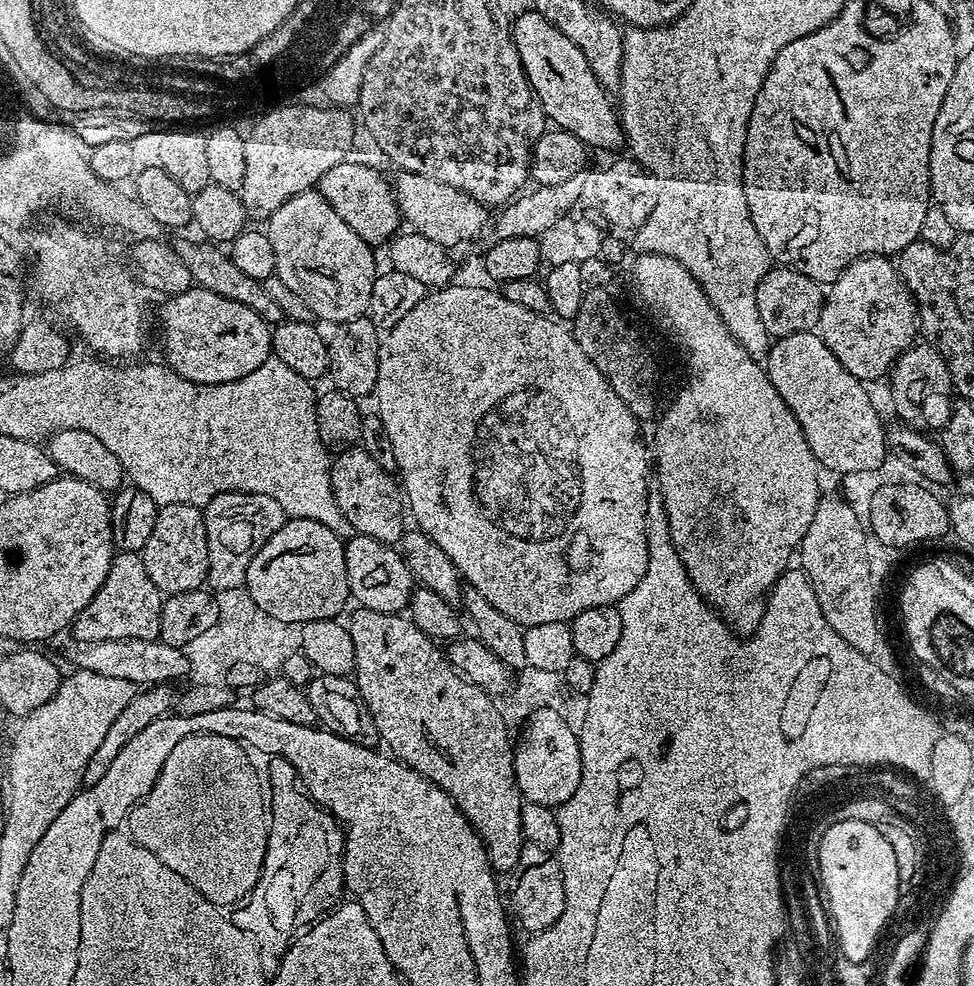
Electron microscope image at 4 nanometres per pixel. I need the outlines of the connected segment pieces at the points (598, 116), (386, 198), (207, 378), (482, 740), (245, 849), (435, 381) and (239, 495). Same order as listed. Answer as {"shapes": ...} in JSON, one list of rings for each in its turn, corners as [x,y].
{"shapes":[[[[526,10],[510,24],[512,41],[520,55],[526,78],[532,93],[540,99],[544,115],[552,120],[557,129],[574,134],[589,149],[601,148],[612,152],[624,148],[626,137],[617,109],[608,101],[609,93],[599,84],[582,50],[566,38],[558,27],[552,25],[542,14]]],[[[346,159],[338,166],[326,170],[320,179],[318,191],[330,206],[334,206],[338,218],[342,218],[342,222],[346,222],[346,226],[358,234],[358,238],[373,246],[387,245],[402,228],[400,207],[396,204],[393,185],[389,177],[387,180],[378,169],[368,164],[355,164],[354,160]]],[[[193,286],[182,294],[169,296],[160,308],[160,340],[164,343],[163,363],[177,372],[182,378],[199,384],[221,384],[234,382],[238,378],[246,378],[253,370],[258,370],[262,362],[272,356],[272,328],[250,306],[242,306],[242,302],[234,302],[230,298],[222,298],[222,294],[214,294],[210,290]]],[[[357,607],[355,611],[352,620],[347,621],[347,625],[350,638],[354,638],[356,692],[370,710],[370,718],[374,718],[374,726],[378,726],[378,734],[383,747],[401,764],[410,766],[419,776],[424,776],[430,782],[434,782],[434,786],[438,786],[440,791],[445,792],[456,803],[458,810],[462,810],[462,814],[470,822],[470,826],[480,835],[480,843],[484,849],[487,863],[496,872],[501,868],[516,866],[526,843],[522,834],[522,797],[514,778],[514,762],[512,761],[514,740],[511,735],[508,737],[508,724],[504,721],[503,714],[496,709],[497,701],[488,693],[483,692],[477,684],[471,684],[463,674],[457,672],[452,663],[448,661],[447,655],[442,651],[441,645],[424,634],[407,615],[398,612],[379,612],[362,607]]],[[[207,732],[187,736],[170,750],[170,758],[166,758],[158,782],[154,782],[152,789],[141,798],[142,806],[129,812],[126,831],[143,848],[150,850],[162,866],[182,872],[212,900],[235,900],[251,887],[259,872],[265,827],[260,823],[258,799],[265,787],[265,781],[253,776],[240,748],[226,737],[210,736]]],[[[458,282],[447,287],[437,287],[435,290],[429,291],[418,302],[418,306],[414,306],[414,310],[410,310],[410,314],[406,314],[406,318],[402,318],[402,322],[398,322],[398,326],[387,329],[383,333],[380,342],[380,357],[378,358],[375,400],[375,411],[382,418],[382,426],[386,426],[386,434],[390,434],[390,446],[394,446],[398,480],[402,485],[407,511],[410,513],[411,519],[412,516],[416,519],[415,527],[437,543],[457,568],[463,581],[469,587],[478,590],[478,594],[484,595],[486,602],[493,604],[497,610],[502,610],[502,614],[506,614],[506,618],[514,618],[514,622],[525,626],[542,626],[542,622],[566,624],[578,614],[582,614],[582,610],[590,610],[590,606],[619,605],[620,599],[626,594],[630,594],[630,590],[634,590],[634,586],[638,586],[638,582],[642,582],[642,574],[646,574],[646,562],[648,561],[646,506],[650,491],[650,485],[648,485],[648,480],[650,484],[650,448],[649,445],[648,448],[644,445],[644,440],[640,437],[641,421],[637,420],[636,415],[628,409],[626,402],[622,402],[622,398],[618,398],[618,394],[614,394],[614,386],[610,386],[610,382],[604,377],[602,370],[598,370],[598,366],[594,366],[594,362],[590,362],[590,358],[586,358],[582,346],[578,346],[571,331],[559,319],[553,318],[551,315],[539,316],[530,310],[525,310],[522,306],[517,306],[514,302],[506,302],[506,298],[500,295],[499,291],[493,289],[491,292],[488,288],[471,288],[468,284],[458,284]]],[[[223,492],[218,494],[209,504],[203,505],[204,521],[206,522],[206,542],[208,543],[208,579],[209,589],[221,592],[244,588],[246,570],[250,570],[250,562],[254,562],[254,554],[262,550],[262,546],[273,536],[285,522],[284,511],[274,498],[266,498],[266,494],[253,492]]]]}

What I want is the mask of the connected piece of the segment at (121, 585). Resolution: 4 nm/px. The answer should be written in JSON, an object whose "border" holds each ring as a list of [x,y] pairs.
{"border":[[[117,551],[110,562],[110,574],[106,582],[90,598],[90,606],[82,610],[70,625],[70,634],[83,644],[106,642],[107,640],[159,640],[160,615],[165,597],[154,586],[150,574],[146,574],[144,557],[138,552]]]}

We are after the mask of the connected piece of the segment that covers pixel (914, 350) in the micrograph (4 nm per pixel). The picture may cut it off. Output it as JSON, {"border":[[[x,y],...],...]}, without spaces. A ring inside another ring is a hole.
{"border":[[[920,342],[906,349],[906,351],[901,352],[899,358],[896,359],[895,364],[892,366],[890,373],[891,380],[892,404],[896,407],[897,414],[904,419],[901,421],[907,427],[925,434],[936,434],[946,426],[954,403],[954,372],[953,369],[946,366],[942,354],[938,354],[938,350],[934,350],[931,344]]]}

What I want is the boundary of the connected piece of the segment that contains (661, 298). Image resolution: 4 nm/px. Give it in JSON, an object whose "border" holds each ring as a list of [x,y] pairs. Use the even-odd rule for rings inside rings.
{"border":[[[649,251],[647,254],[640,254],[637,258],[636,265],[632,268],[632,276],[636,279],[636,292],[640,295],[641,302],[648,307],[649,314],[664,327],[665,334],[680,347],[680,352],[684,355],[684,364],[688,367],[684,389],[677,394],[676,401],[665,410],[664,417],[662,412],[659,419],[655,421],[657,424],[656,448],[654,444],[654,480],[655,483],[656,480],[660,483],[657,484],[658,491],[662,494],[666,518],[670,526],[670,538],[694,590],[698,590],[700,597],[728,621],[733,632],[751,634],[760,624],[766,603],[765,597],[789,567],[788,559],[791,556],[793,559],[794,550],[799,549],[803,536],[810,527],[811,519],[814,518],[815,510],[822,499],[822,492],[820,492],[822,469],[802,434],[802,426],[796,421],[786,402],[782,402],[778,390],[774,390],[767,371],[731,336],[726,322],[722,322],[718,310],[710,303],[702,286],[690,274],[690,270],[686,270],[686,266],[682,266],[682,262],[674,258]]]}

